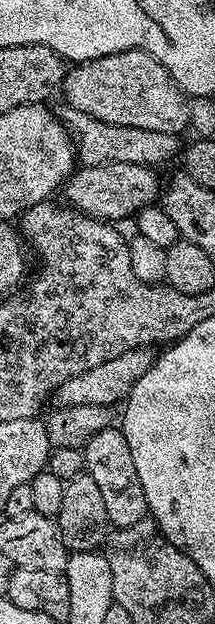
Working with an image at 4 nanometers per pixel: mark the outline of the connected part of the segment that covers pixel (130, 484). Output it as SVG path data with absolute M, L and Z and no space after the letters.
M117 425L104 428L88 440L84 447L86 456L85 473L96 480L100 488L100 496L104 499L104 508L108 512L111 527L128 528L148 517L148 500L144 496L144 488L140 484L140 476L136 476L136 464L132 464L132 448L128 448L128 440Z

